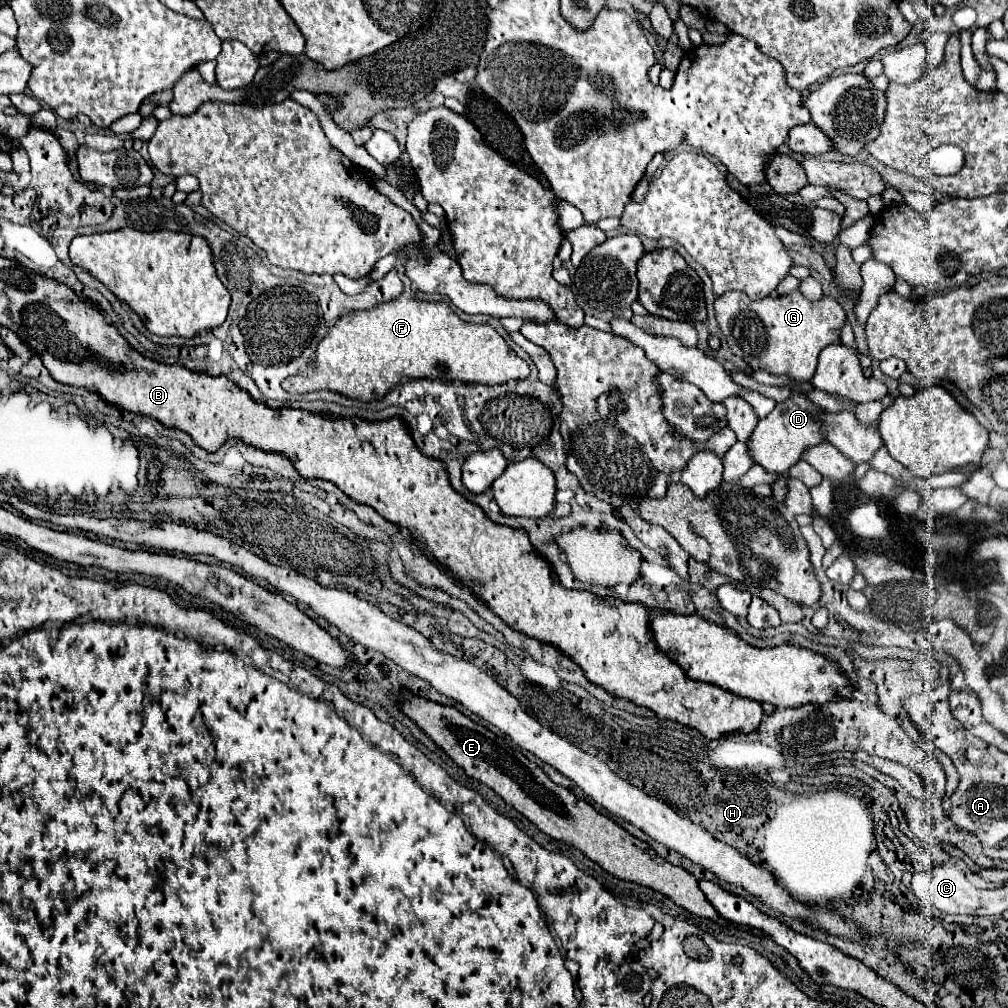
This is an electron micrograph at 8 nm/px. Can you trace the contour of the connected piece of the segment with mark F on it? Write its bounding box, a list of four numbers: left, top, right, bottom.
[283,295,529,401]

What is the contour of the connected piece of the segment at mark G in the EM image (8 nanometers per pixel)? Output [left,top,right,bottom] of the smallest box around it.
[715,291,845,381]

